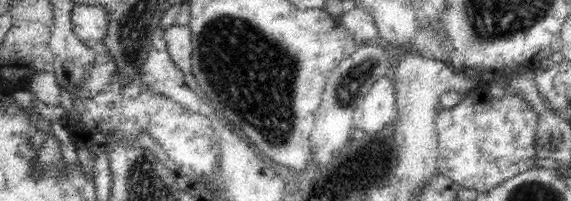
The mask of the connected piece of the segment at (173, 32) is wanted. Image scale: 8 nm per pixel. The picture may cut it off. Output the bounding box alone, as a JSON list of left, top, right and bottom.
[165,25,192,73]

